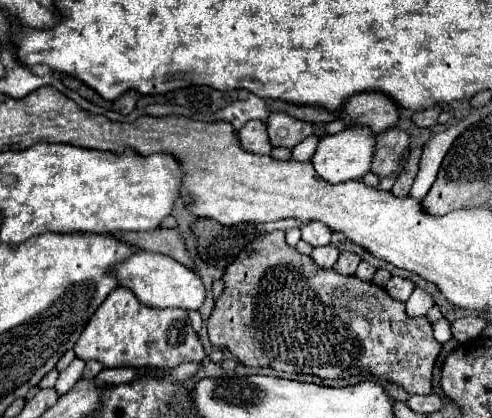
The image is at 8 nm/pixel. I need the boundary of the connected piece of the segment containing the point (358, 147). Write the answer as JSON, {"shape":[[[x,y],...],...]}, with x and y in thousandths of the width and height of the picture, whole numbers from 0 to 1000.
{"shape":[[[707,306],[675,325],[654,325],[646,354],[634,373],[634,392],[646,421],[671,440],[691,440],[703,431],[732,431],[752,407],[752,383],[760,368],[760,321],[744,306]]]}

